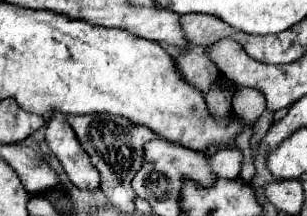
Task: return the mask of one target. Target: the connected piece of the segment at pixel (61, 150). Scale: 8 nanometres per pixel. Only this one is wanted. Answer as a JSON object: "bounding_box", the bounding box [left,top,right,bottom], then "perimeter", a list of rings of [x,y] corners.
{"bounding_box":[45,113,99,193],"perimeter":[[[53,113],[45,125],[45,141],[53,155],[61,161],[69,181],[87,193],[99,191],[99,175],[89,155],[77,141],[75,131],[63,113]]]}

